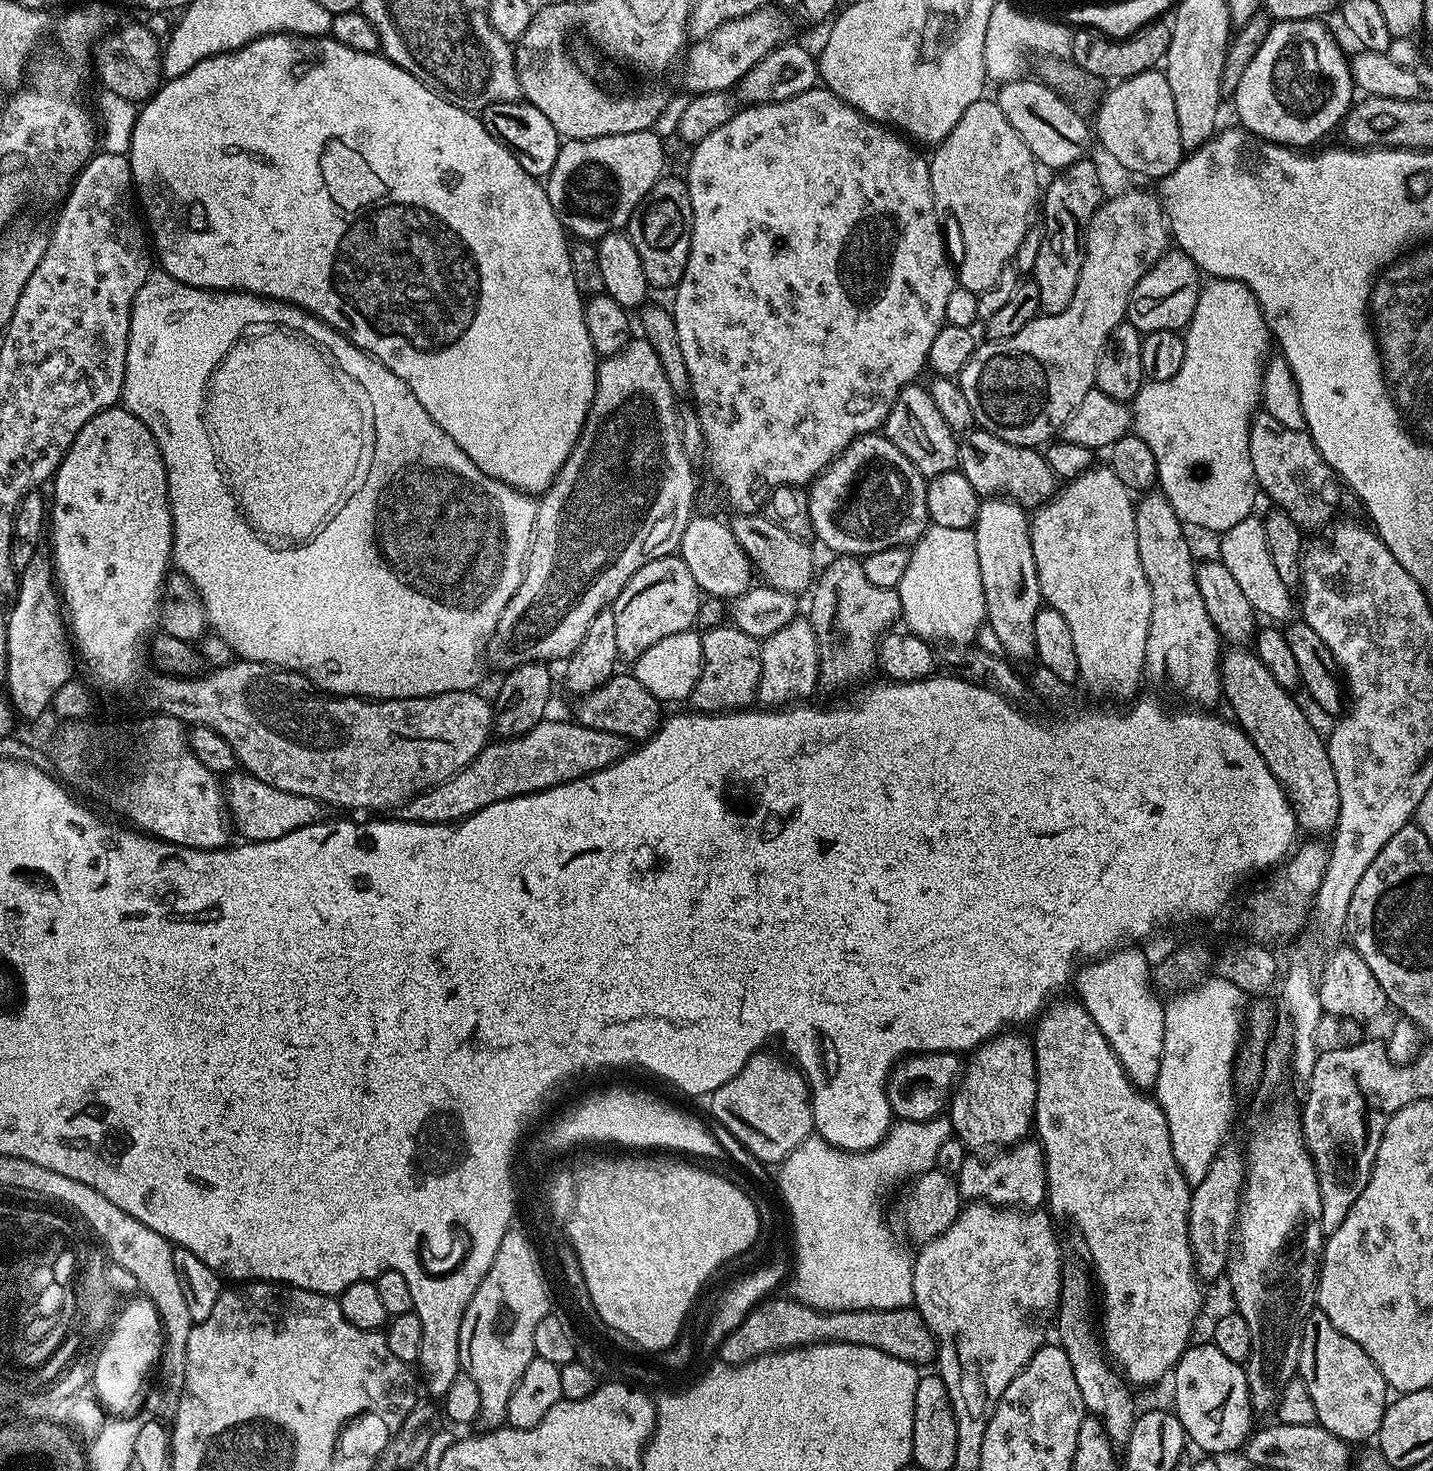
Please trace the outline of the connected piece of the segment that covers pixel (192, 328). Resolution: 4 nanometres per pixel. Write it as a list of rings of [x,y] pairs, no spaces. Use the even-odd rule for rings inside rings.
[[[156,270],[153,271],[152,275],[146,278],[146,282],[138,290],[138,294],[134,299],[132,299],[132,313],[130,314],[130,334],[128,335],[128,349],[126,350],[126,374],[124,375],[122,404],[123,407],[127,408],[130,414],[134,414],[134,418],[138,418],[138,422],[142,422],[142,426],[146,426],[150,430],[150,434],[156,439],[156,445],[162,454],[162,462],[166,466],[168,501],[170,502],[170,510],[172,511],[172,564],[174,565],[175,571],[186,574],[186,578],[190,578],[190,582],[194,582],[194,586],[198,590],[198,594],[204,603],[204,609],[208,615],[208,623],[211,631],[215,633],[215,635],[226,638],[226,642],[230,642],[230,646],[236,651],[239,659],[253,660],[259,664],[271,664],[273,668],[282,668],[286,672],[296,672],[299,676],[303,676],[307,683],[319,689],[321,693],[331,694],[336,698],[341,696],[358,696],[369,700],[401,700],[402,698],[418,698],[419,696],[437,696],[438,694],[446,694],[447,692],[471,692],[481,687],[479,685],[480,660],[482,664],[482,653],[485,651],[488,637],[491,636],[493,630],[498,626],[498,618],[502,614],[502,610],[506,610],[510,598],[514,598],[514,594],[518,590],[518,586],[524,577],[524,567],[528,565],[528,552],[532,549],[532,531],[536,525],[537,501],[533,499],[529,493],[520,492],[517,488],[512,488],[508,484],[503,484],[501,480],[496,480],[494,477],[485,474],[482,470],[478,470],[478,466],[474,466],[474,462],[470,462],[468,455],[460,449],[458,442],[454,442],[454,438],[450,438],[450,434],[446,434],[446,430],[442,430],[442,426],[438,426],[438,422],[434,422],[434,418],[430,418],[430,414],[426,414],[426,410],[422,410],[422,402],[412,399],[410,386],[406,386],[406,382],[402,378],[398,378],[394,374],[394,370],[382,366],[382,362],[375,360],[369,352],[363,352],[361,348],[354,346],[352,342],[347,340],[341,332],[336,332],[329,324],[322,322],[317,316],[312,316],[310,313],[305,312],[304,309],[300,308],[297,304],[287,304],[281,300],[269,300],[267,296],[252,296],[248,292],[215,292],[209,288],[186,286],[182,282],[178,282],[170,274],[163,272],[163,270]],[[251,324],[275,326],[277,329],[291,330],[293,333],[307,338],[311,343],[322,349],[324,355],[332,361],[337,372],[349,376],[354,382],[358,382],[358,386],[362,386],[362,390],[366,390],[366,394],[372,403],[372,431],[376,438],[374,446],[372,447],[372,461],[370,462],[370,470],[373,472],[373,475],[368,476],[368,484],[366,485],[365,492],[360,492],[360,512],[354,516],[352,522],[340,524],[340,532],[336,532],[336,534],[321,534],[318,546],[300,548],[295,554],[266,554],[264,545],[266,545],[268,540],[262,538],[261,533],[249,524],[248,517],[244,515],[237,501],[236,494],[232,491],[225,477],[220,457],[216,454],[216,446],[212,442],[212,433],[208,431],[206,423],[206,397],[208,394],[208,384],[212,381],[212,375],[216,372],[216,368],[221,362],[222,354],[230,351],[230,349],[238,343],[241,337],[247,333],[244,331],[246,331]]]

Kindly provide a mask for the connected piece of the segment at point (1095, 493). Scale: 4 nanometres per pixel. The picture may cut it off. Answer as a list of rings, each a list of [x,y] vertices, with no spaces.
[[[1093,466],[1078,478],[1067,481],[1047,504],[1040,505],[1030,516],[1030,542],[1043,603],[1066,618],[1070,635],[1074,637],[1074,654],[1078,654],[1079,679],[1085,680],[1089,690],[1100,696],[1135,697],[1140,676],[1142,680],[1145,675],[1152,599],[1150,582],[1146,582],[1146,570],[1142,570],[1142,558],[1138,558],[1135,517],[1133,493],[1118,482],[1108,466]]]

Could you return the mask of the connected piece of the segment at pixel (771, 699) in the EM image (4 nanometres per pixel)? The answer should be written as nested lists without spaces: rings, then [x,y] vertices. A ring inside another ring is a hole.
[[[797,618],[782,630],[770,634],[760,646],[762,674],[756,691],[759,703],[764,706],[788,706],[793,702],[804,702],[815,694],[820,684],[820,659],[818,638],[814,634],[811,619]]]

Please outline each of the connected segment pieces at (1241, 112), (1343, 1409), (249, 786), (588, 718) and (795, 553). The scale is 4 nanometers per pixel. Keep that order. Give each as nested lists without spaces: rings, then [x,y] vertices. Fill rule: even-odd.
[[[1319,19],[1315,20],[1281,20],[1273,23],[1266,34],[1262,46],[1246,72],[1234,95],[1236,116],[1241,125],[1252,135],[1262,140],[1269,140],[1293,150],[1307,149],[1307,144],[1316,144],[1327,132],[1337,131],[1338,125],[1348,114],[1354,103],[1354,85],[1352,83],[1352,65],[1349,57],[1344,57],[1340,44],[1328,33],[1328,28]]]
[[[1319,1310],[1304,1319],[1298,1376],[1310,1390],[1310,1398],[1314,1398],[1317,1424],[1347,1442],[1373,1439],[1379,1433],[1384,1410],[1390,1403],[1388,1384],[1366,1350],[1346,1338]]]
[[[243,770],[231,773],[223,781],[222,791],[226,812],[235,831],[237,828],[244,835],[241,837],[248,842],[282,838],[294,830],[302,830],[302,826],[321,823],[326,816],[325,805],[320,801],[306,798],[306,794],[290,794],[286,790],[278,790],[273,784],[249,776]]]
[[[631,673],[614,674],[602,686],[585,693],[575,719],[587,728],[618,734],[634,742],[643,742],[653,735],[662,723],[662,704]]]
[[[736,514],[733,517],[730,527],[734,538],[747,554],[755,575],[763,583],[769,584],[774,590],[786,590],[786,594],[794,597],[799,597],[800,592],[807,593],[813,587],[818,564],[816,568],[812,561],[812,552],[805,541],[786,534],[782,526],[774,526],[774,522],[770,522],[767,515]]]

